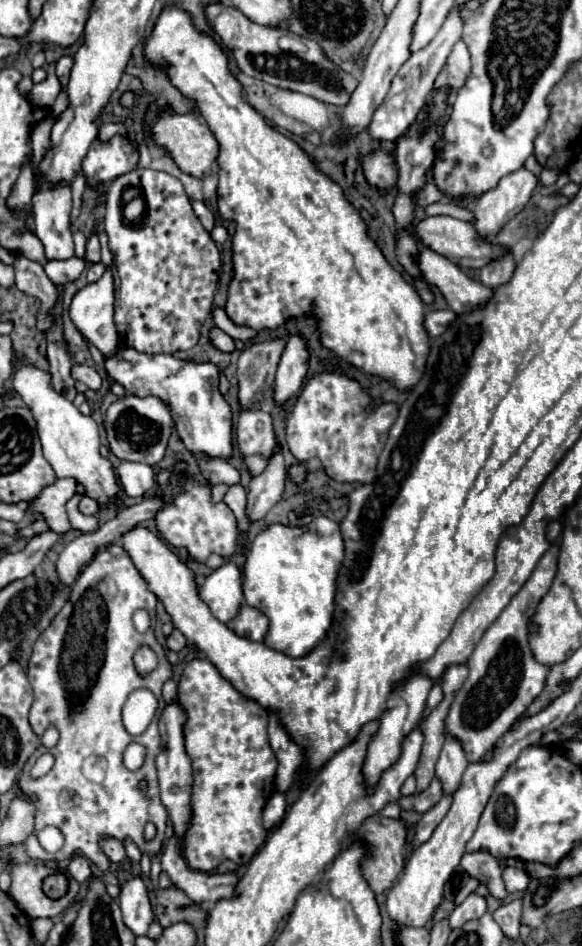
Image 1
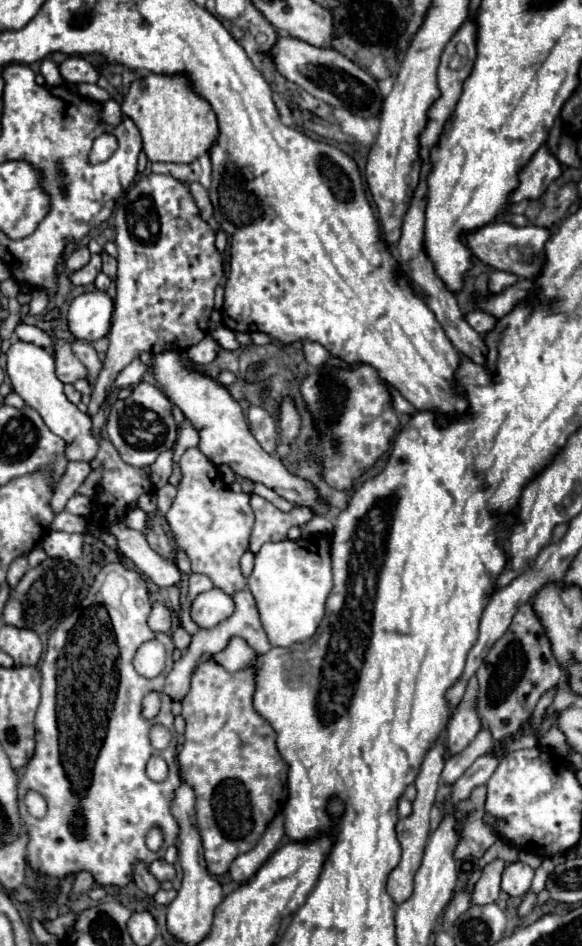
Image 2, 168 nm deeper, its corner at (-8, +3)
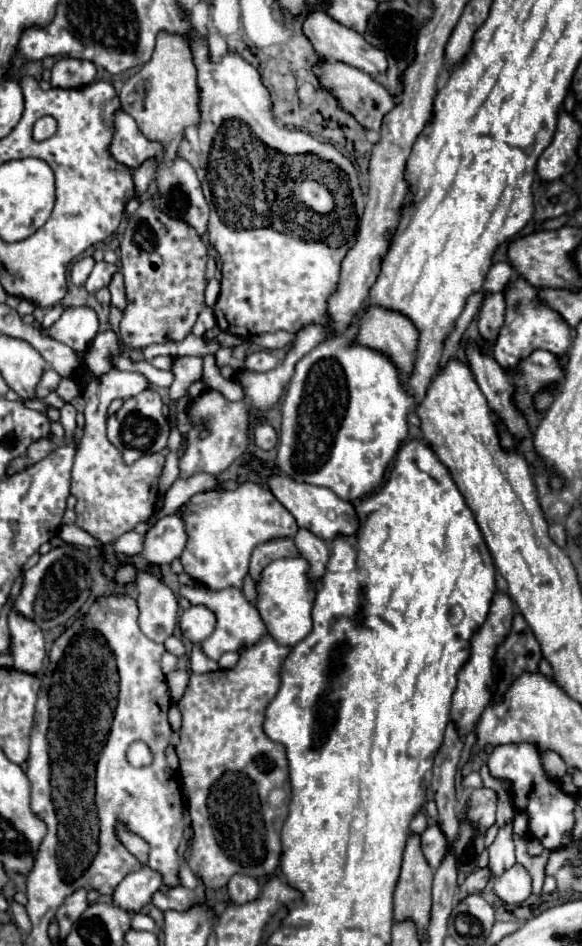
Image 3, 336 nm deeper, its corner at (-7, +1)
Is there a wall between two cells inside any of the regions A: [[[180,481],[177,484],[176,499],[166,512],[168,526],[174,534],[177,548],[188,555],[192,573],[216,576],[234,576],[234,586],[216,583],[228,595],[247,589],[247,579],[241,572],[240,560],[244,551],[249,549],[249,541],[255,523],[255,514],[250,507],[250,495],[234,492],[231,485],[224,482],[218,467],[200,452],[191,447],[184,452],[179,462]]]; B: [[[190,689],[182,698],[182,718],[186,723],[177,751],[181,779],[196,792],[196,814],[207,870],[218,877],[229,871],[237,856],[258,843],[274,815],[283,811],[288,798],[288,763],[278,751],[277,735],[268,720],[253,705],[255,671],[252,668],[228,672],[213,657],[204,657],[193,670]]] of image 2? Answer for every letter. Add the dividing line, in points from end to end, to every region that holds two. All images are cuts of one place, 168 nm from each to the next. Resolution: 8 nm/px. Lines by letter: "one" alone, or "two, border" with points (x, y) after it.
A: one
B: one

